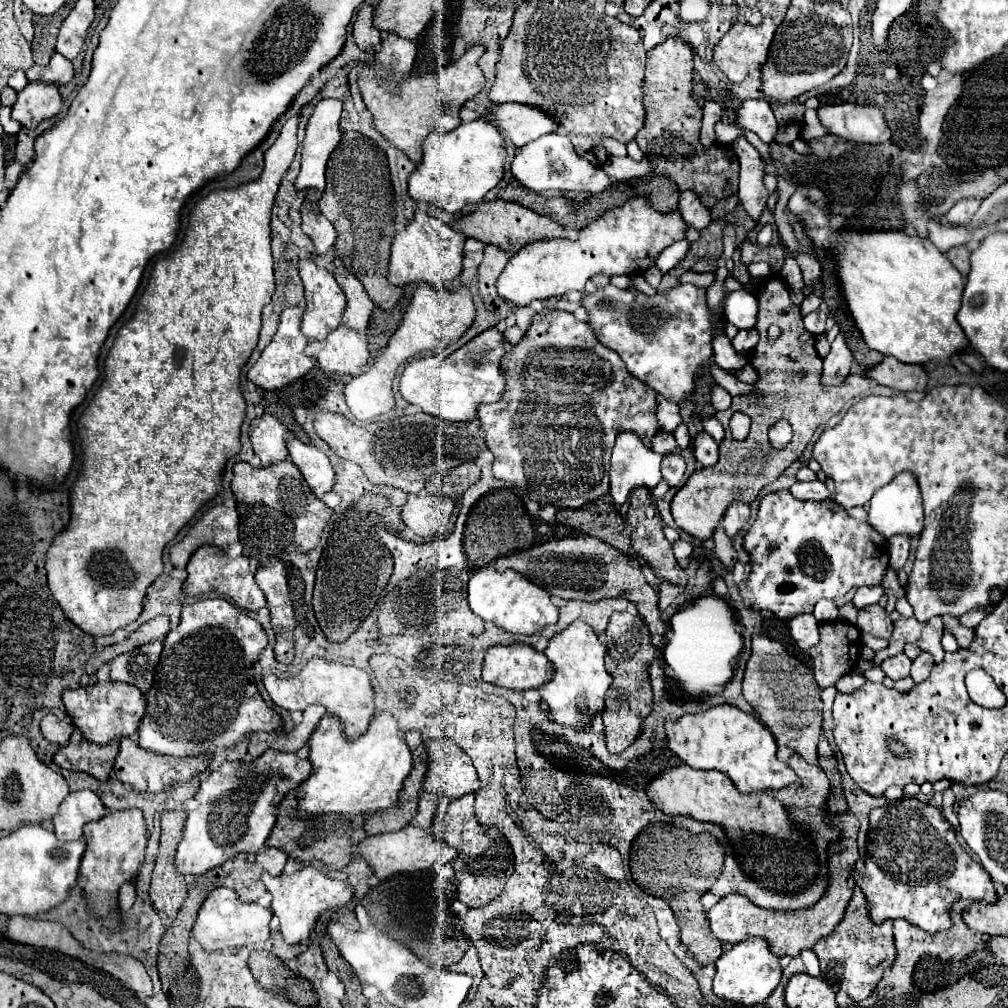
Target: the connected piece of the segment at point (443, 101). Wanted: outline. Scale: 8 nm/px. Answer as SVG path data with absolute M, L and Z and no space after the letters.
M393 32L385 34L375 62L365 64L359 72L359 90L367 110L373 114L375 128L415 164L421 162L423 140L433 132L450 132L461 124L461 106L477 96L485 86L485 76L479 68L479 58L485 54L485 44L471 44L461 58L439 72L413 74L413 60L417 56L415 42L405 40Z

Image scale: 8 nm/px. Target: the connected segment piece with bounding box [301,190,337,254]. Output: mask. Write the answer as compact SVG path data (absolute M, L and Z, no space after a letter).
M309 190L307 198L301 206L301 224L303 224L303 232L313 240L317 254L325 254L329 248L335 246L337 240L337 230L335 226L321 214L319 210L319 192L317 190Z

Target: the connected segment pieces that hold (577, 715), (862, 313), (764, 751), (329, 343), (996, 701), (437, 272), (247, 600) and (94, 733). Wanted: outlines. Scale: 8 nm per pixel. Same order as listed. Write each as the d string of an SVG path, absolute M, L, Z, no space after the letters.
M575 620L569 628L561 630L549 640L545 648L545 656L553 662L555 676L551 682L539 688L543 702L549 704L551 720L559 724L571 724L575 728L583 728L591 722L591 718L603 710L603 696L611 684L611 676L605 670L605 646L599 642L597 634L589 624Z
M799 192L791 196L789 210L799 214L815 246L827 248L839 264L837 274L845 300L871 350L905 364L925 364L951 358L969 348L955 320L961 308L963 278L927 238L907 236L903 232L831 230L827 210L817 208Z
M731 704L713 706L701 714L685 714L665 722L669 748L695 770L719 770L727 774L739 792L779 790L797 784L799 776L777 760L777 744L767 726L751 714L741 712Z
M345 324L333 330L325 340L309 342L305 354L317 358L325 372L337 376L357 376L371 360L367 338Z
M971 670L965 678L969 696L983 708L999 709L1006 703L1005 695L999 692L993 678L983 670Z
M417 210L415 218L405 226L405 230L395 234L393 238L387 278L395 286L423 280L423 282L433 284L437 290L451 290L453 280L461 274L463 244L465 244L465 236L461 232L453 232L439 218Z
M201 546L199 550L195 550L195 554L191 556L189 564L187 564L187 580L183 584L183 592L189 596L197 596L197 594L209 594L209 592L217 592L221 596L231 598L239 608L243 610L259 610L265 606L265 594L263 590L257 586L255 576L249 570L249 558L239 556L239 558L229 558L223 554L223 550L219 550L217 546Z
M99 680L91 686L79 686L63 692L63 704L71 722L83 730L83 738L95 744L107 744L121 736L135 736L137 724L145 712L145 696L133 684L121 684L113 680Z

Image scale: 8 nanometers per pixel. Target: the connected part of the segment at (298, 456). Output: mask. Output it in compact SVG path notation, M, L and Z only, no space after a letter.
M297 438L289 440L287 448L289 448L291 462L301 470L303 478L307 480L307 484L311 486L311 490L319 498L323 498L323 494L333 490L333 476L335 476L335 472L331 468L329 458L321 450L317 450L315 446L303 444Z

